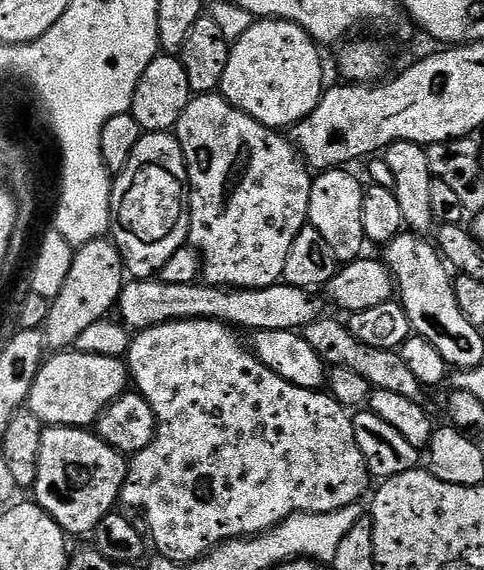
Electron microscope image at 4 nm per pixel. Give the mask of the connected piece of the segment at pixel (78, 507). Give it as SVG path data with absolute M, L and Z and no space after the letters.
M51 426L42 429L41 432L39 470L35 476L35 484L31 494L37 505L41 506L60 524L66 535L85 534L85 536L89 536L99 524L99 520L103 520L103 516L114 513L125 483L126 469L126 455L111 448L92 429L75 426Z

